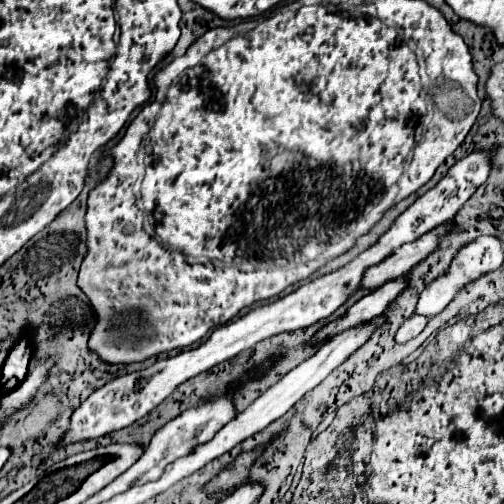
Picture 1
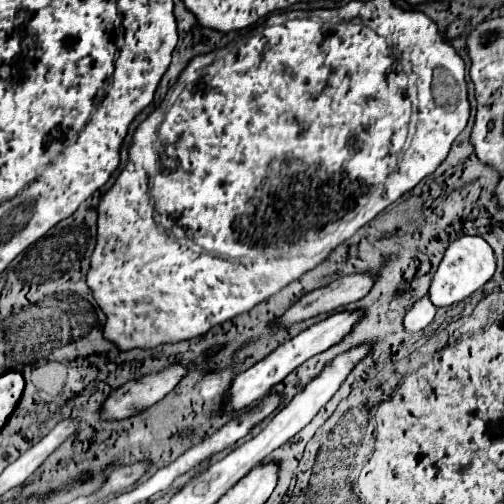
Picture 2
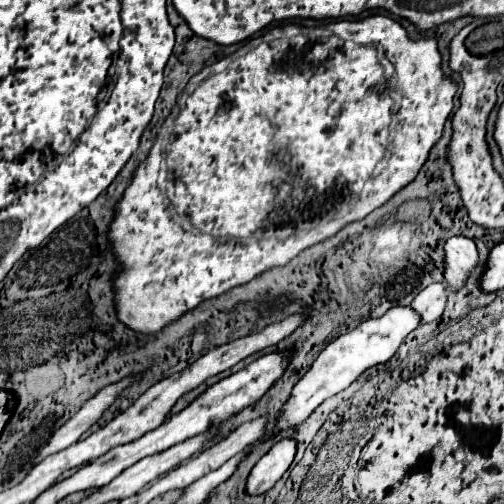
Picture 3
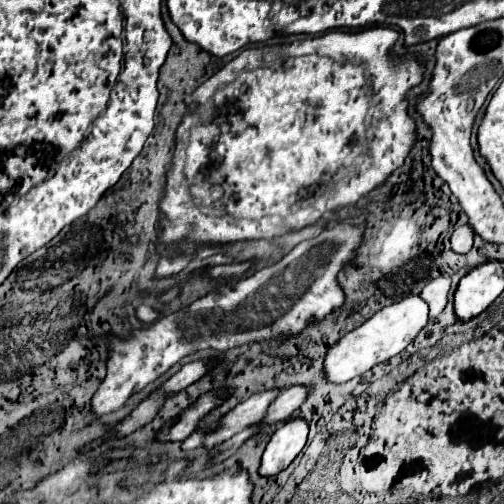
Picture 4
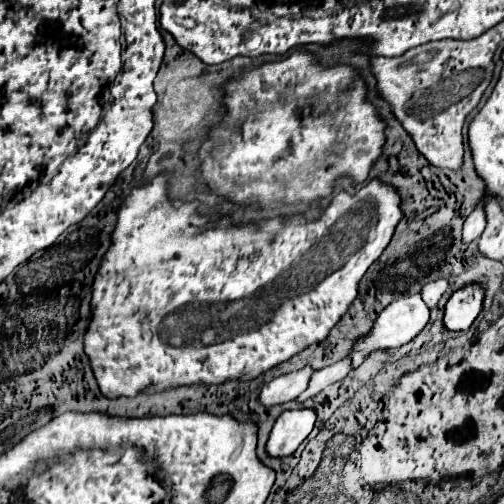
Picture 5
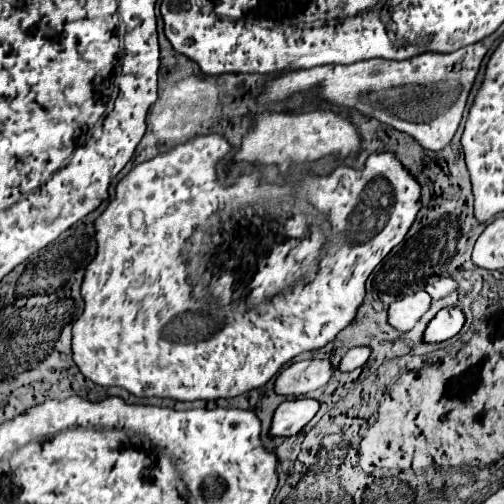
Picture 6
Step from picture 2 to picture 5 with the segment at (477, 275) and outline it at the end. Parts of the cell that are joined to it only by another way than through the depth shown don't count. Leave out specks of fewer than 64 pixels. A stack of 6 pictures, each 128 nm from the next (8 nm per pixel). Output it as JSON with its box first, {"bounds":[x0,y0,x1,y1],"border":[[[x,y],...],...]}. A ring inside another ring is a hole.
{"bounds":[462,204,486,244],"border":[[[478,204],[478,208],[464,220],[464,226],[462,226],[462,240],[466,244],[474,242],[480,238],[482,230],[486,226],[486,218],[484,218],[484,210],[482,210],[482,204]]]}

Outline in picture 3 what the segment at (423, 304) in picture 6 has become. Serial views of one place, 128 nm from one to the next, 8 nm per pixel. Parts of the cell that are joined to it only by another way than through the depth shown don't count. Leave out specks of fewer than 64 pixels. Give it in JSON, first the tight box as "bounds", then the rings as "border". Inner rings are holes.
{"bounds":[258,306,420,442],"border":[[[392,306],[382,318],[370,318],[364,320],[358,328],[346,332],[344,336],[338,336],[334,342],[330,342],[322,354],[314,360],[314,364],[310,366],[310,370],[296,382],[296,386],[292,388],[292,394],[288,398],[288,402],[282,406],[280,414],[276,416],[276,424],[274,424],[274,432],[264,434],[258,438],[258,442],[266,442],[268,438],[276,436],[282,430],[288,428],[296,428],[298,424],[302,424],[304,420],[308,420],[308,416],[330,396],[342,392],[344,388],[348,388],[364,370],[388,362],[394,352],[398,350],[398,346],[404,342],[404,338],[418,326],[420,316],[416,312],[412,312],[412,308],[402,308],[402,306]]]}

